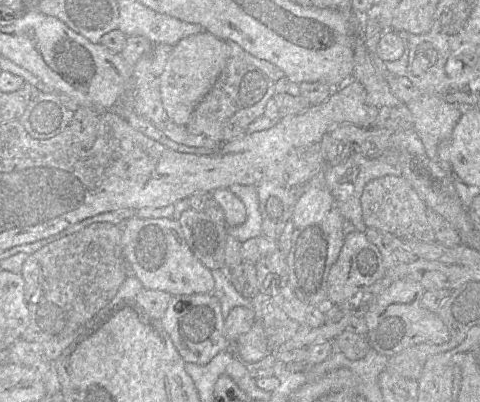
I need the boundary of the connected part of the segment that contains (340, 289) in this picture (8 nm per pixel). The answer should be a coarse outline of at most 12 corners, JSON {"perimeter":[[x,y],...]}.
{"perimeter":[[358,230],[345,235],[329,272],[328,301],[341,303],[386,272]]}

